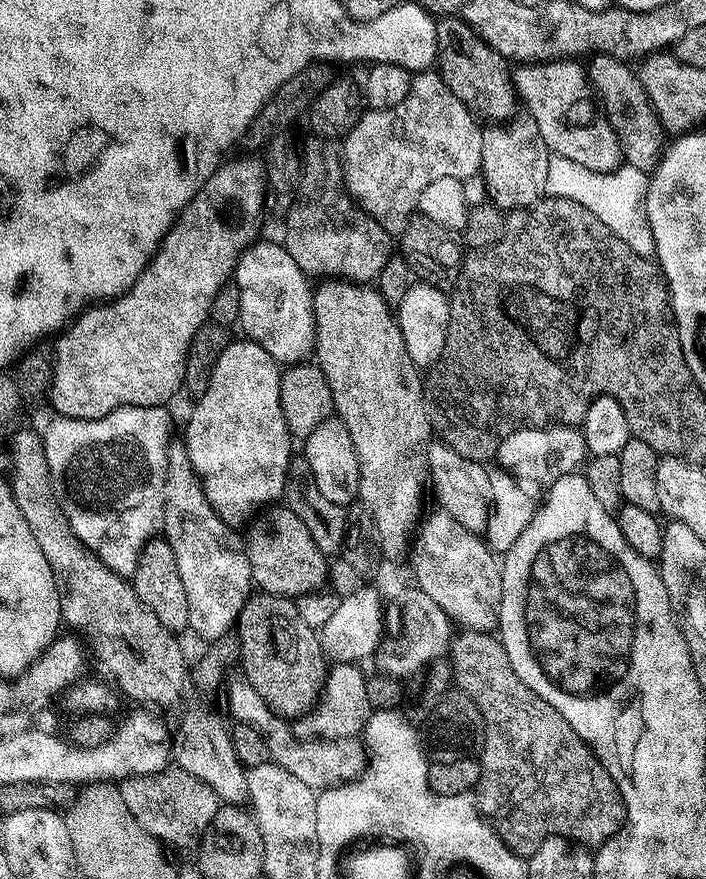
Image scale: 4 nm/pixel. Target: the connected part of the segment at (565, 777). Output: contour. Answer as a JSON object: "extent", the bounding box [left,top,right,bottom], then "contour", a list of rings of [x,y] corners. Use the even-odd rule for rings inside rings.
{"extent":[450,630,626,857],"contour":[[[460,630],[450,641],[450,669],[455,687],[472,699],[482,714],[484,739],[478,749],[480,777],[474,789],[476,808],[517,856],[530,857],[548,836],[561,836],[574,844],[595,850],[606,843],[626,819],[624,800],[614,778],[592,752],[592,747],[550,706],[542,702],[510,666],[502,642],[492,632]]]}

